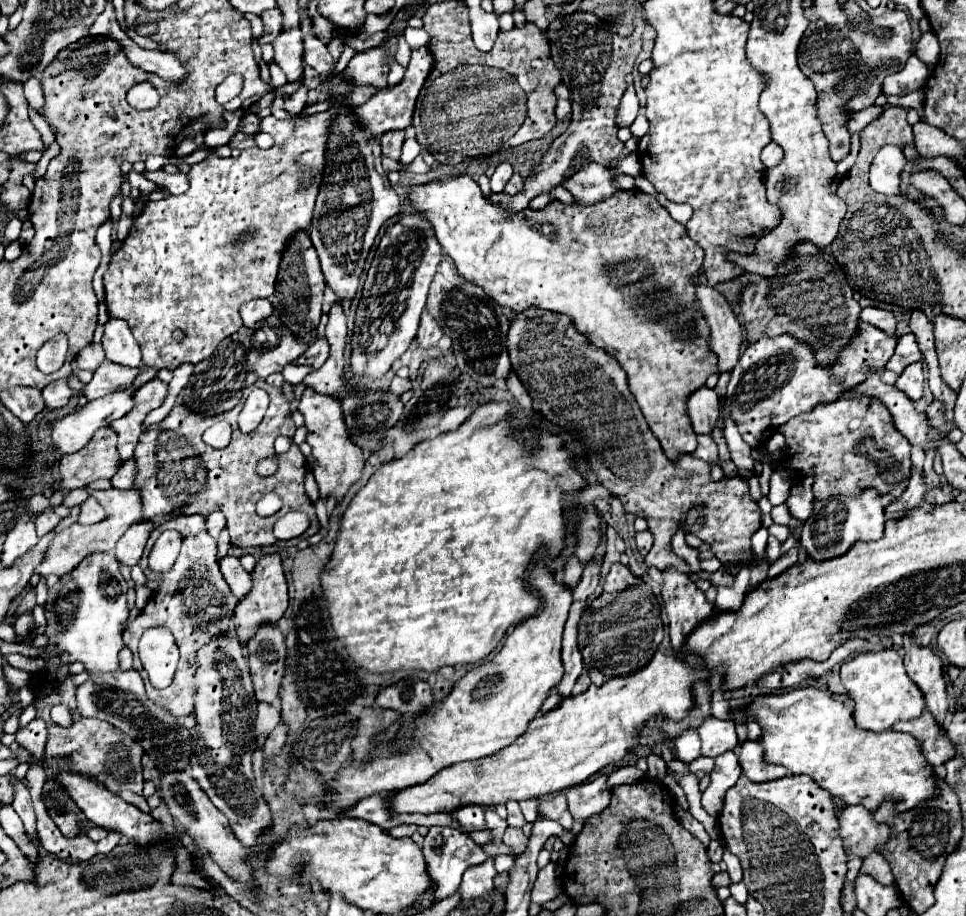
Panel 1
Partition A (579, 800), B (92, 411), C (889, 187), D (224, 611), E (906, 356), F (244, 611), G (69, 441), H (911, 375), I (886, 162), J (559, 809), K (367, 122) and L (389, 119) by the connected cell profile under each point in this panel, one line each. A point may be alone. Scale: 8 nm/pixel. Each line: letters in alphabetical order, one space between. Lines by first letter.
A
B G
C I
D
E
F
H
J
K L

